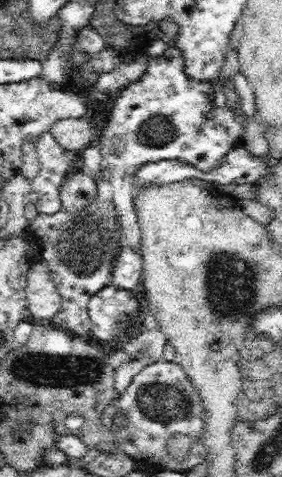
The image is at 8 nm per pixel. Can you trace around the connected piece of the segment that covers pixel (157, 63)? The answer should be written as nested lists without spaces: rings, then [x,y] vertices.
[[[168,47],[163,55],[147,58],[147,68],[140,80],[132,82],[120,92],[114,107],[108,114],[107,122],[100,135],[100,151],[103,157],[103,170],[114,192],[115,213],[124,233],[125,242],[140,242],[141,231],[135,213],[135,187],[131,182],[136,172],[147,163],[185,160],[199,170],[207,172],[223,162],[229,150],[238,145],[243,134],[241,117],[229,106],[215,106],[211,82],[195,81],[184,74],[183,53],[177,47]]]

